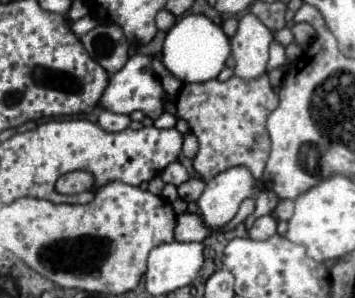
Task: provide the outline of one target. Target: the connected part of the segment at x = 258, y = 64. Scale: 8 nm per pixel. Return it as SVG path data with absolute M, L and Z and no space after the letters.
M242 16L238 32L232 38L232 56L236 60L234 74L244 82L256 80L262 74L266 74L270 42L272 32L264 28L264 24L256 20L256 16Z

